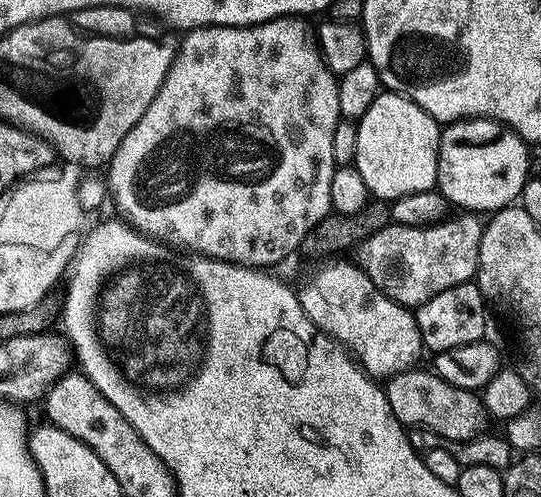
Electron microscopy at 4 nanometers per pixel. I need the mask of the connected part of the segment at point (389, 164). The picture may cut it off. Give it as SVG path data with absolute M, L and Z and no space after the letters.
M385 90L356 123L358 145L354 166L366 181L369 196L395 201L410 193L422 193L437 186L441 124L413 100Z

